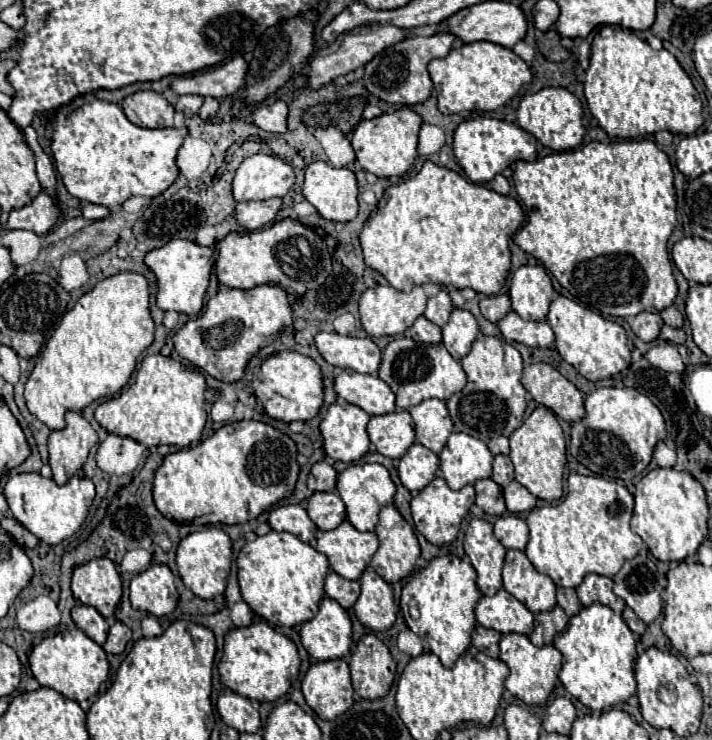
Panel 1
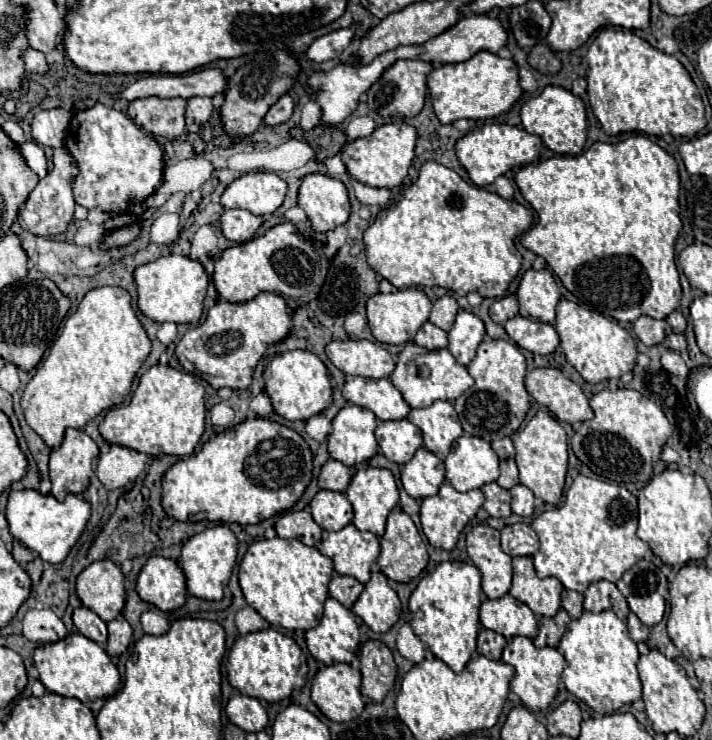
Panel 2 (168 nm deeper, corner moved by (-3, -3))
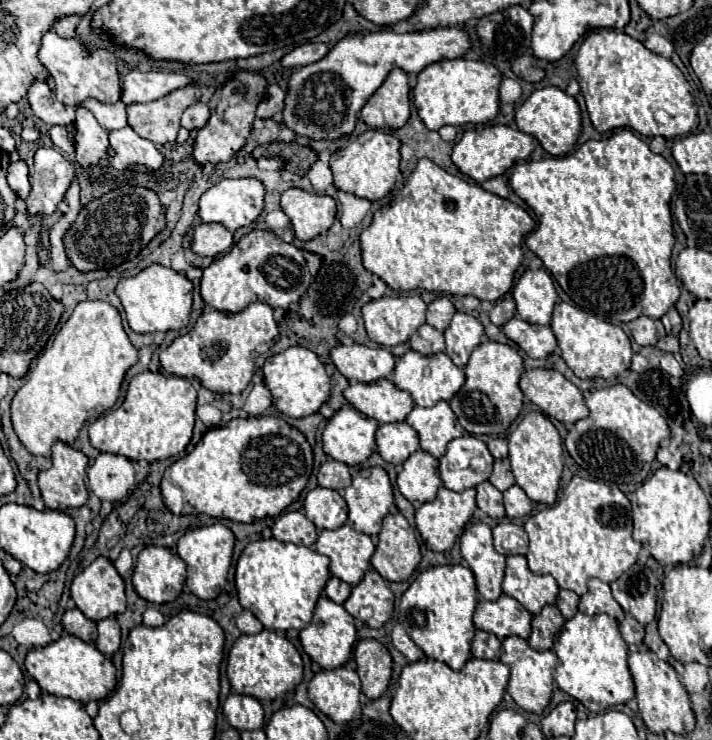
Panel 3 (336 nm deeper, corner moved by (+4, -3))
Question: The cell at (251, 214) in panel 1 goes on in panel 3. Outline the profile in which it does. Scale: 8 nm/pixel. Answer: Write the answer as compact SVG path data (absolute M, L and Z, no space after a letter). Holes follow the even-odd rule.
M199 224L193 228L191 250L197 256L219 256L233 244L233 232L227 232L221 224Z

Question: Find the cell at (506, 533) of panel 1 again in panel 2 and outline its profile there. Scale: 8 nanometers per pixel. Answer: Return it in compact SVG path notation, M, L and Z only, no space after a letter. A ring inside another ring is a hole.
M512 524L502 530L502 550L508 556L532 556L538 550L538 536L528 524Z

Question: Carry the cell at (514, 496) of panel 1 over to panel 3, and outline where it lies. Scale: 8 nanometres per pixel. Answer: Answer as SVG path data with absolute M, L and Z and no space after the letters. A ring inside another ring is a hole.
M515 484L509 490L503 492L505 496L505 510L507 510L507 518L521 518L527 516L533 508L531 500L527 498L527 494Z

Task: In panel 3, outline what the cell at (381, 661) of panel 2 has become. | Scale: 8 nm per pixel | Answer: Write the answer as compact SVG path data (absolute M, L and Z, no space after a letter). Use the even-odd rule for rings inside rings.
M359 640L355 646L355 662L363 694L367 698L379 698L387 690L391 678L389 650L379 640Z

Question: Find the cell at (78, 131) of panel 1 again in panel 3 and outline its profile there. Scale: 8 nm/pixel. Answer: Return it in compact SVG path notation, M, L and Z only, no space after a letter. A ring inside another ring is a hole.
M77 108L75 118L75 158L81 168L91 174L101 158L107 156L109 132L99 126L95 116L87 108Z

